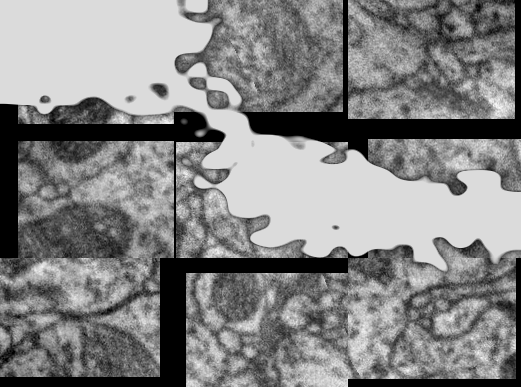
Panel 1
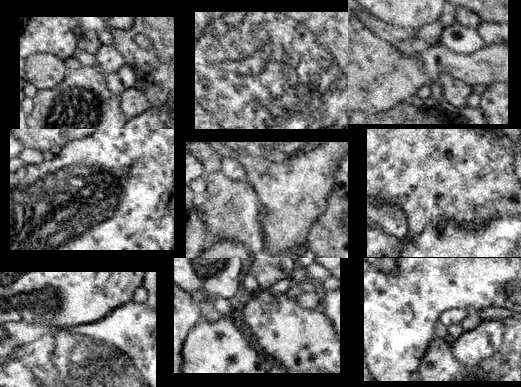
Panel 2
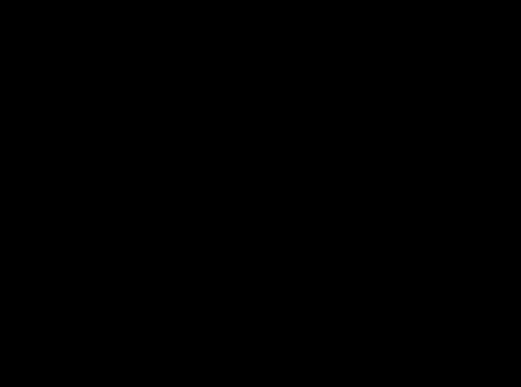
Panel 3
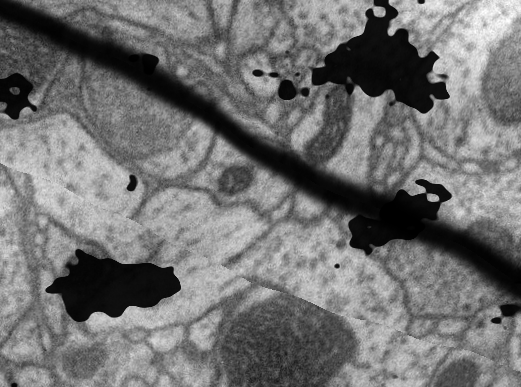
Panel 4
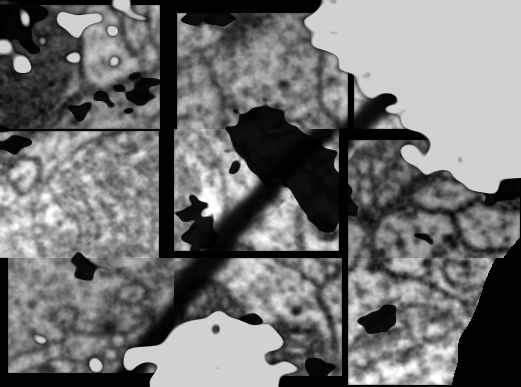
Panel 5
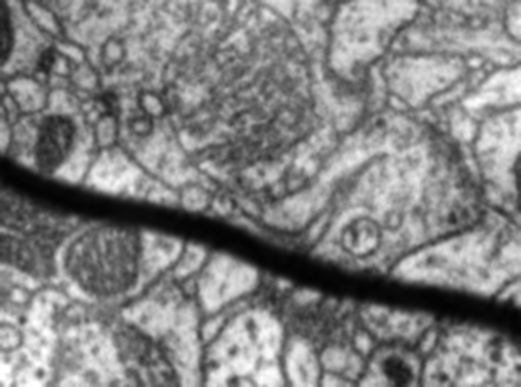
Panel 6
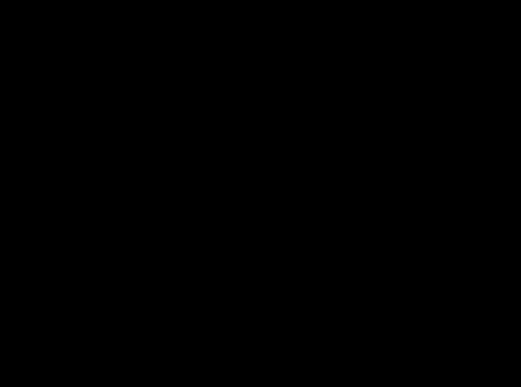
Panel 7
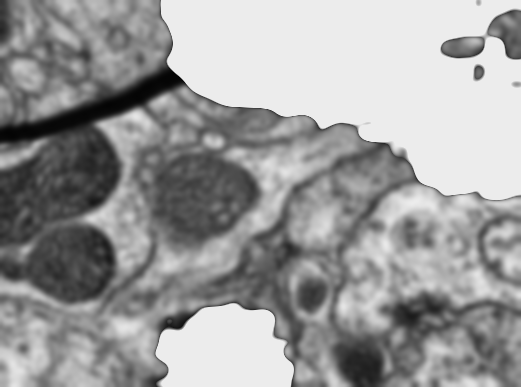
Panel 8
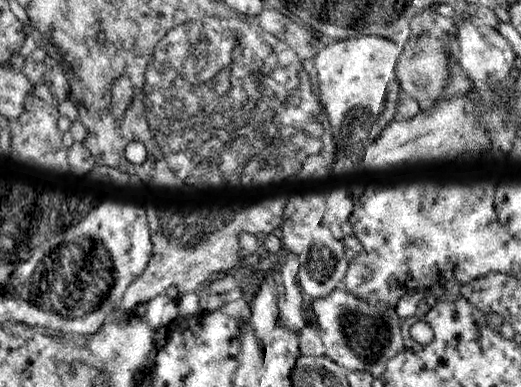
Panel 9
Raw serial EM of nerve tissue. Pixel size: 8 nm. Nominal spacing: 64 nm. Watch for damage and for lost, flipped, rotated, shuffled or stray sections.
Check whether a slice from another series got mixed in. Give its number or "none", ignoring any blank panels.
4

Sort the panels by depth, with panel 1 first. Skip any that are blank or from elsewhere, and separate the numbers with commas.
1, 2, 5, 6, 8, 9

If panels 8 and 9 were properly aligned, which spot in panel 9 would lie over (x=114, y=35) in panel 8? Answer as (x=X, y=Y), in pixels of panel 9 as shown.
(x=98, y=42)

